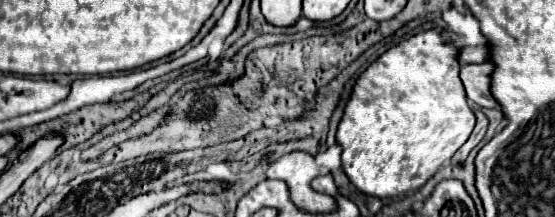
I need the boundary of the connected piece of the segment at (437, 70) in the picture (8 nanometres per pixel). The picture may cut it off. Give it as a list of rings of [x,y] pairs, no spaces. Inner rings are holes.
[[[432,28],[432,30],[426,30],[426,32],[420,32],[400,44],[394,44],[390,50],[386,50],[382,56],[378,56],[376,62],[372,62],[356,80],[354,88],[352,88],[352,94],[350,94],[350,100],[346,102],[344,106],[344,114],[342,114],[342,120],[338,124],[338,132],[336,132],[336,142],[342,146],[342,168],[346,172],[346,176],[350,178],[350,182],[364,194],[368,196],[376,196],[376,198],[396,198],[408,190],[418,190],[426,184],[426,180],[430,176],[436,174],[436,170],[442,166],[444,160],[450,160],[454,156],[454,152],[468,140],[472,128],[474,128],[474,112],[472,108],[468,106],[468,100],[466,100],[466,94],[464,94],[464,86],[462,86],[462,80],[460,80],[460,62],[458,62],[458,52],[460,48],[456,48],[450,40],[442,38],[442,32]]]

